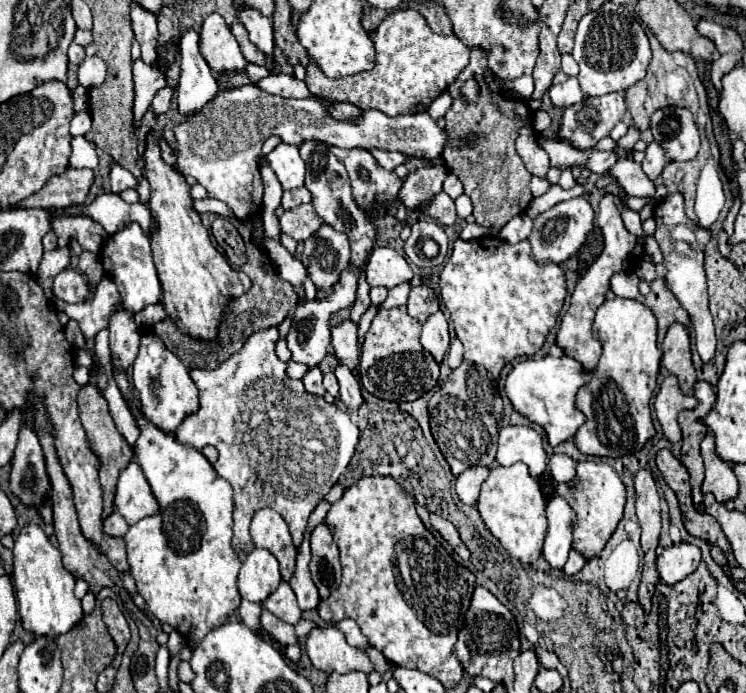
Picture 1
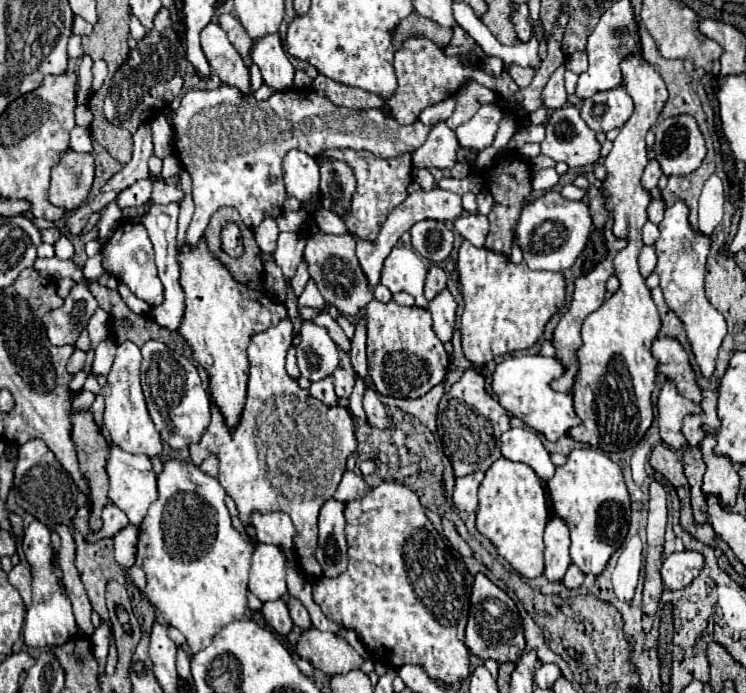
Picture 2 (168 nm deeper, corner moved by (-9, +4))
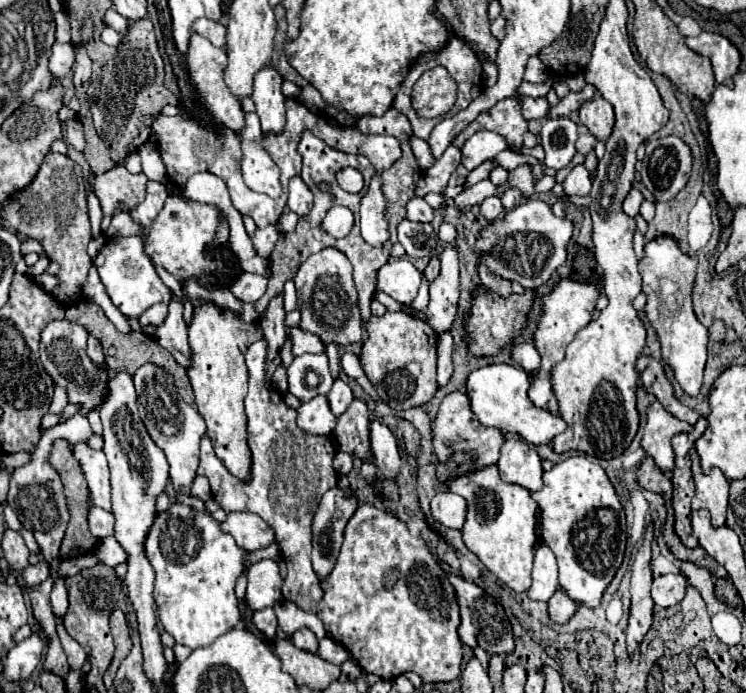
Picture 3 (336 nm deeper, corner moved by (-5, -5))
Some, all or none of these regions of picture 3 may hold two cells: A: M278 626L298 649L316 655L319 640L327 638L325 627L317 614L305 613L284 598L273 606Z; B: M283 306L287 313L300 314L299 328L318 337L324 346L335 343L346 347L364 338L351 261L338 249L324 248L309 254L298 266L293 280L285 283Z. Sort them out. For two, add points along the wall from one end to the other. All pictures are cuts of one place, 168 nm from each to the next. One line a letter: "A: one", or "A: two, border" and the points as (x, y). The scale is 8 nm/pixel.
A: two, border (290, 637), (299, 628), (306, 627), (318, 640)
B: two, border (293, 280), (296, 294), (296, 312)

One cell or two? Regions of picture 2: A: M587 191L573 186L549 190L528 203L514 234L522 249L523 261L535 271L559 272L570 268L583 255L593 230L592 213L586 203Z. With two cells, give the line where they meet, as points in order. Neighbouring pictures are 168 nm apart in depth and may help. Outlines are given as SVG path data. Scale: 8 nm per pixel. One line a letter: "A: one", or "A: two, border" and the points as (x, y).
A: two, border (559, 189), (568, 199), (585, 200)

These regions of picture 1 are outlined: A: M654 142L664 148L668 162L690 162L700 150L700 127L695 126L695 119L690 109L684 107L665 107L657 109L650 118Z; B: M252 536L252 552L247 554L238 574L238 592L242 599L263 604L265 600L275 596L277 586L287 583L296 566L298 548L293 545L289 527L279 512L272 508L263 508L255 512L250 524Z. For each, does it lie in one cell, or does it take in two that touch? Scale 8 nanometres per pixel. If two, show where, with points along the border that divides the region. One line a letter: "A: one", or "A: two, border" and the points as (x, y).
A: one
B: two, border (253, 547), (266, 549), (276, 559), (280, 578), (283, 582)

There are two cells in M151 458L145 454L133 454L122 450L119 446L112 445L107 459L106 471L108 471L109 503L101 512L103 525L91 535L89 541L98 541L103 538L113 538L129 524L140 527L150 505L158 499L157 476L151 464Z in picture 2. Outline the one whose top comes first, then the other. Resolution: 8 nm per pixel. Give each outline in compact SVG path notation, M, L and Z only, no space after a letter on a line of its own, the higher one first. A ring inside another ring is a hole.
M112 445L107 459L109 490L108 497L111 504L118 506L125 512L129 524L140 527L150 505L158 499L157 476L151 464L151 458L145 454L133 454Z
M109 502L101 512L101 518L103 525L100 530L97 530L91 535L88 535L89 541L98 541L103 538L113 538L118 532L121 532L123 528L128 526L129 520L127 520L125 512L120 510L115 504Z

